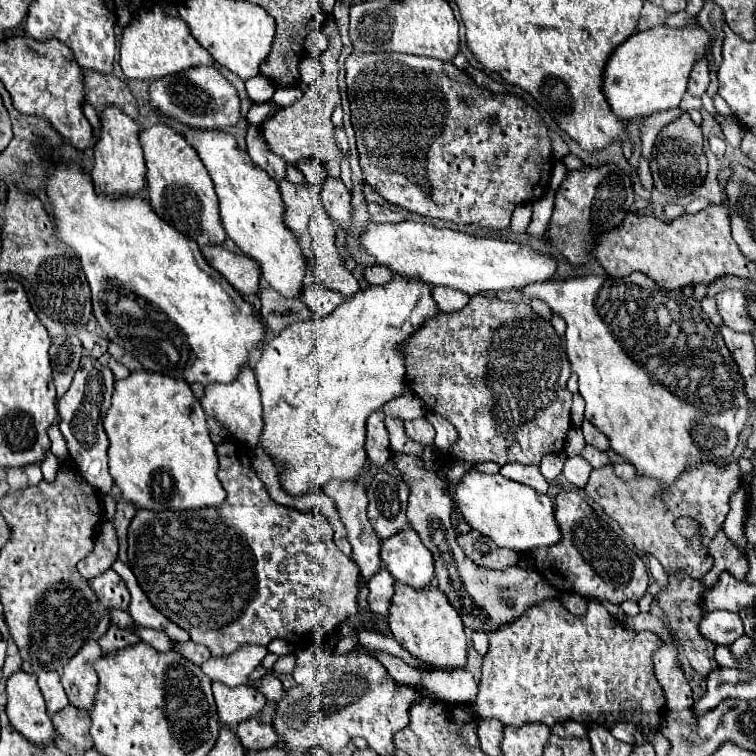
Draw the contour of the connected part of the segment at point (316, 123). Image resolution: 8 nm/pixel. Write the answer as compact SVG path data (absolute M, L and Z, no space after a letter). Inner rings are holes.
M331 15L327 17L323 33L325 33L329 45L323 51L323 55L319 57L323 63L323 73L317 79L317 85L307 87L301 99L297 99L293 105L279 107L279 111L275 111L271 117L267 117L259 125L261 137L265 139L267 147L275 155L285 159L287 165L295 165L299 159L319 159L321 163L327 163L331 159L333 161L341 159L341 151L335 143L335 127L331 123L331 113L341 103L339 87L337 87L337 59L341 53L341 37L339 37L335 19Z

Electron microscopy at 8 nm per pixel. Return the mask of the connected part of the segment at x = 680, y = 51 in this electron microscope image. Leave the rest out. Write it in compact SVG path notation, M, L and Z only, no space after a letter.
M661 25L633 33L615 47L603 69L601 91L611 111L621 121L629 121L677 107L687 89L687 79L695 59L707 57L707 49L709 37L699 25L687 25L683 29Z

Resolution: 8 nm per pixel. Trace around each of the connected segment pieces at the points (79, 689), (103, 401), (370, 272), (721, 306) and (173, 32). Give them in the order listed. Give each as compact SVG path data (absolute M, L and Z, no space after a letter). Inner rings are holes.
M87 641L83 649L63 667L61 683L65 687L69 705L75 709L91 711L97 693L97 673L93 669L95 657L99 657L101 647L95 641Z
M89 355L81 357L81 367L77 369L73 383L69 387L69 391L57 401L57 409L59 409L59 417L61 417L61 433L65 435L67 441L67 449L69 455L73 459L73 463L77 465L77 469L81 471L81 475L101 493L109 493L111 485L113 485L113 477L107 471L107 435L103 429L103 417L109 409L109 401L111 401L111 393L113 393L113 383L115 377L111 373L111 369Z
M369 265L363 269L363 277L371 285L383 285L387 279L391 279L391 269L385 265Z
M725 289L715 295L717 311L723 319L723 323L735 331L751 331L751 317L747 317L747 311L743 311L745 293L735 289Z
M147 3L139 9L135 19L123 29L121 37L121 67L127 79L159 79L163 75L179 73L195 65L213 65L213 57L197 43L187 23L181 17L165 13L161 3Z

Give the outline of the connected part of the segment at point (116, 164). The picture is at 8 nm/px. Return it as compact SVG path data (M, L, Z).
M115 105L99 113L101 135L95 145L95 167L91 171L95 189L105 195L137 195L145 189L145 157L139 145L139 125Z

